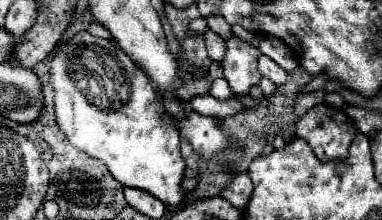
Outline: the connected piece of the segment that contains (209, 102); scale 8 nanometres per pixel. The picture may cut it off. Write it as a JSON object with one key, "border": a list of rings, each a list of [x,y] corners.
{"border":[[[204,93],[204,95],[194,95],[190,99],[190,107],[194,113],[198,115],[206,115],[206,117],[230,117],[230,115],[236,115],[242,105],[236,97],[230,97],[226,101],[220,101],[216,99],[214,95],[210,93]]]}

